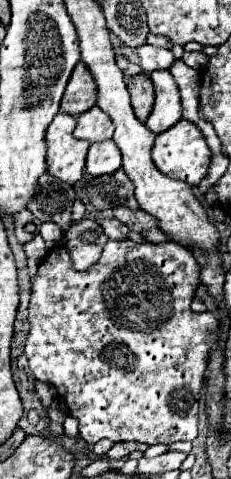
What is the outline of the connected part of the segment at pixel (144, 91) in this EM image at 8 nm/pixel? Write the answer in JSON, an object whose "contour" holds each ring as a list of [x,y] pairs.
{"contour":[[[137,74],[127,78],[127,88],[131,94],[131,104],[135,110],[135,116],[145,122],[151,114],[153,108],[153,100],[155,100],[155,90],[153,90],[153,82],[147,74]]]}

